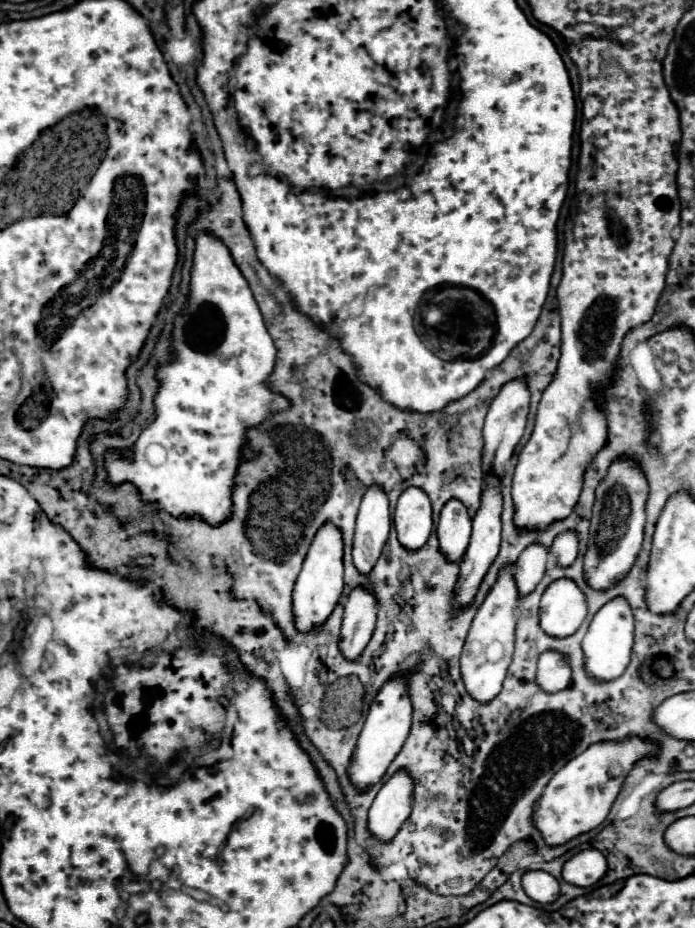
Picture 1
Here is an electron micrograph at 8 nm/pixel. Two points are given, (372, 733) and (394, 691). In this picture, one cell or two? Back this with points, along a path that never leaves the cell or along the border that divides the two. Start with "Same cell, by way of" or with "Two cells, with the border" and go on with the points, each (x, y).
Same cell, by way of (384, 712)

